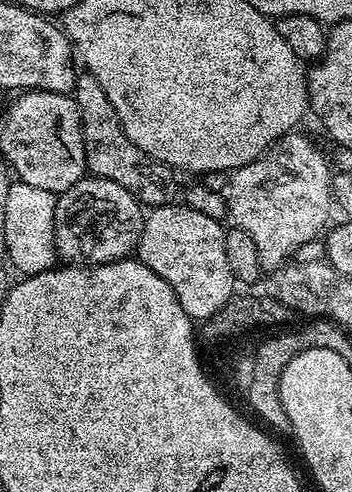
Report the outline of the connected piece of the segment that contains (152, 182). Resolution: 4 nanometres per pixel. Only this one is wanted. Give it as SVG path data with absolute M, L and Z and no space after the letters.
M82 71L74 78L72 96L80 111L82 120L82 138L86 152L87 170L95 177L112 179L112 183L120 183L135 199L146 207L157 207L167 200L166 173L167 166L157 162L132 139L122 134L122 124L118 122L112 103L108 103L108 95L104 95L104 87L88 71Z

